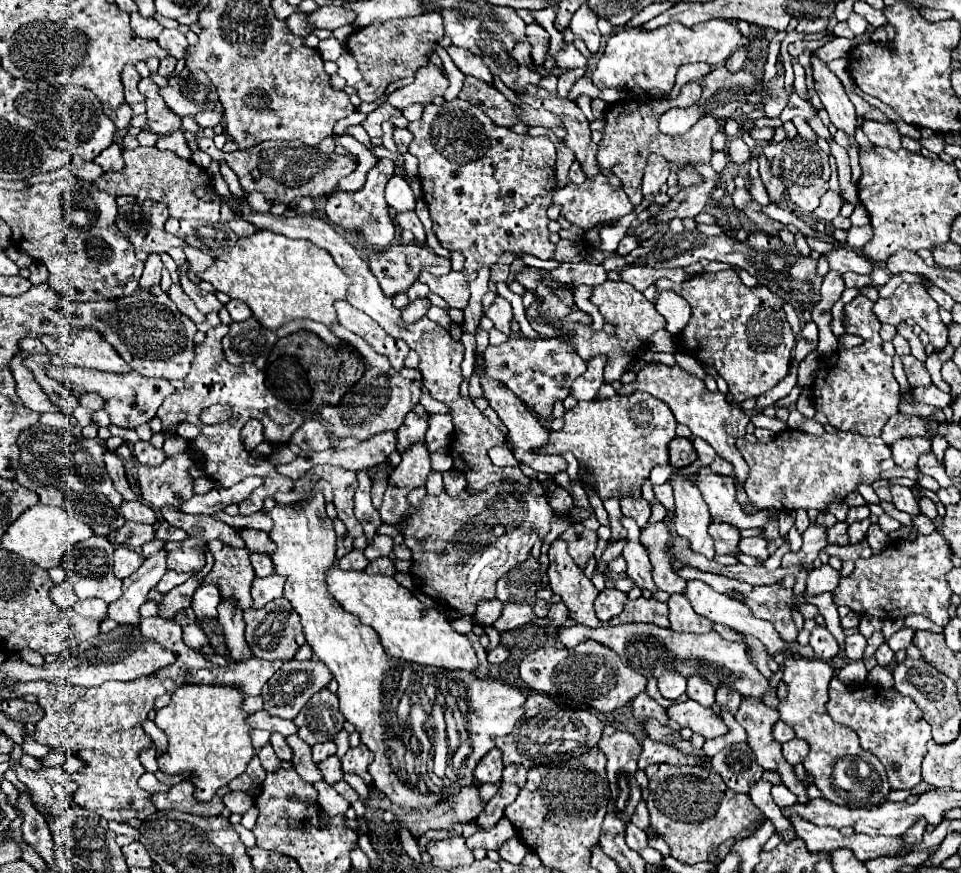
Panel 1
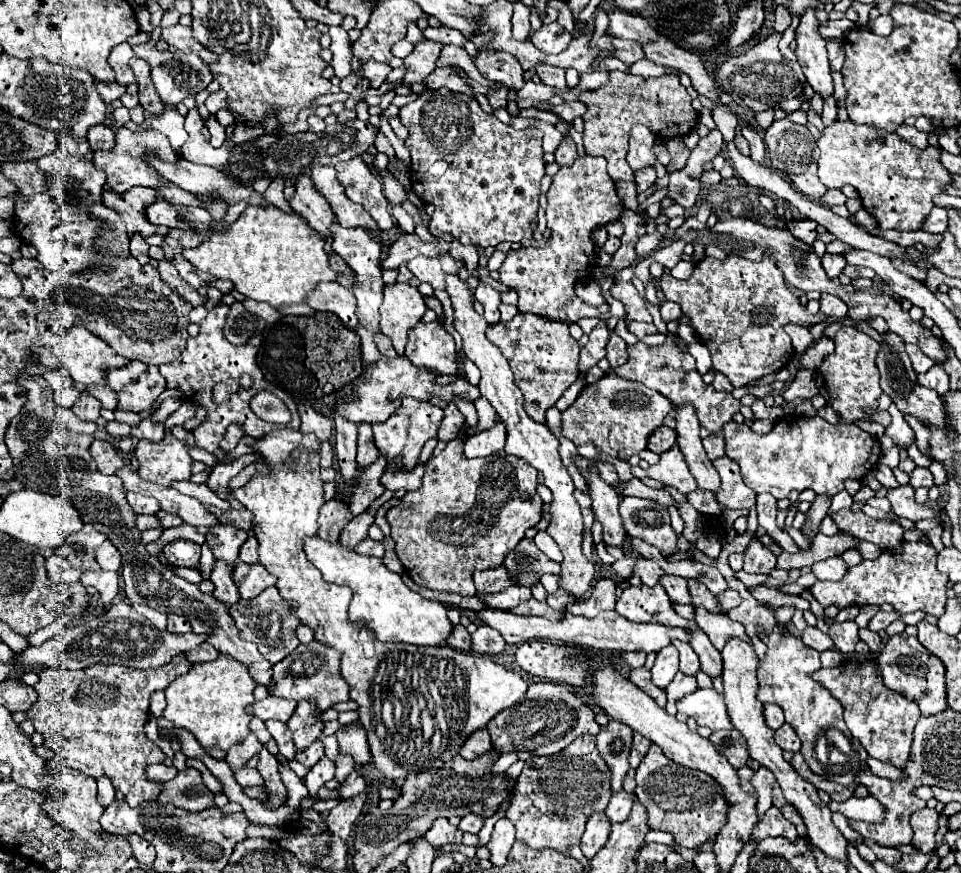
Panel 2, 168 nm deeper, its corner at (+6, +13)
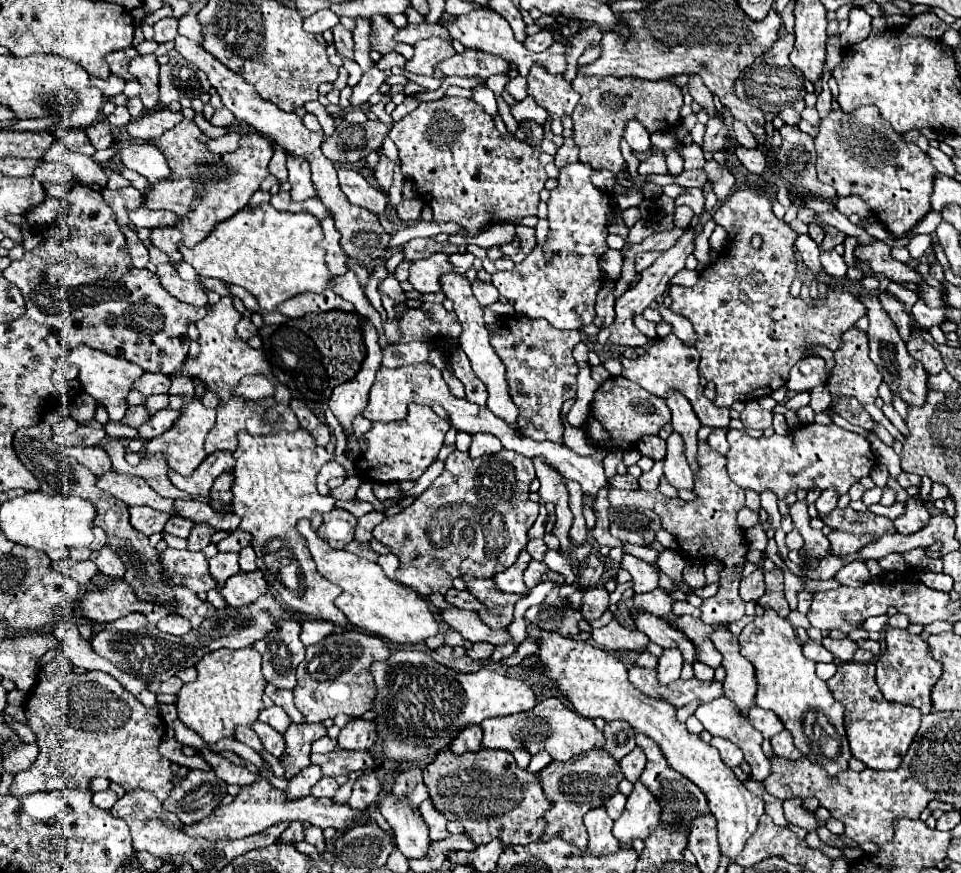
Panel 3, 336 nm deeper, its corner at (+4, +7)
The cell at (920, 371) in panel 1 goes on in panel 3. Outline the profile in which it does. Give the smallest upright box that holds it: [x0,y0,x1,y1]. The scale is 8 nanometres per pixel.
[907,339,945,375]

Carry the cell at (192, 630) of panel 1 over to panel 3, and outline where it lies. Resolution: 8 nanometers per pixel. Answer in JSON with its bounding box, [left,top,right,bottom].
[157,615,191,637]

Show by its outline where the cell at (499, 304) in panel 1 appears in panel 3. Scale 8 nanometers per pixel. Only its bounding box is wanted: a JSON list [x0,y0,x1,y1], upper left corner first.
[471,279,499,307]

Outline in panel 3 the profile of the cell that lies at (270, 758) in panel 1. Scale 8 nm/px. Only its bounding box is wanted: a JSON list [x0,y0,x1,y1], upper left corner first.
[185,775,363,839]

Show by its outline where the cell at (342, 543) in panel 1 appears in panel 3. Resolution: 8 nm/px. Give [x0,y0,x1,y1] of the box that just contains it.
[317,507,357,549]

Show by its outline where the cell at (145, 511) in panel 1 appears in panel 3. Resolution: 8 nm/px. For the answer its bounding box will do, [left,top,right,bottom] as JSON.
[129,505,169,535]

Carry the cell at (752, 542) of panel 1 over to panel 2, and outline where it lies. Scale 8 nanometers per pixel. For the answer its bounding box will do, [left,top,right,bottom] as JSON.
[743,537,777,575]

